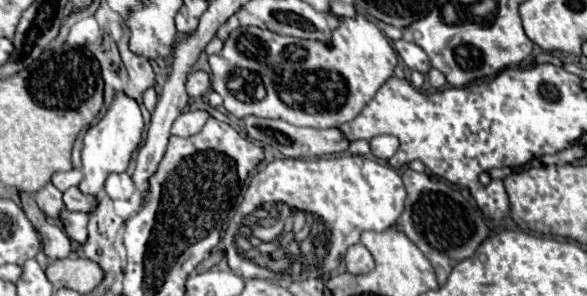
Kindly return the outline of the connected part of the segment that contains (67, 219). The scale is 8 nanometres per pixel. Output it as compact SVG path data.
M64 209L60 213L60 221L68 233L70 239L84 243L86 241L86 223L88 223L88 215L80 213L80 211L68 211Z

